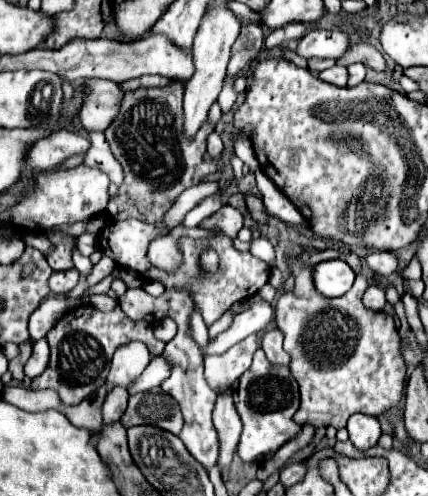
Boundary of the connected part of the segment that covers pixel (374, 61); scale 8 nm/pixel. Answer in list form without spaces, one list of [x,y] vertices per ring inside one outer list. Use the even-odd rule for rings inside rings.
[[[360,42],[360,44],[354,44],[340,60],[338,60],[342,66],[348,66],[348,64],[354,64],[354,62],[362,62],[364,66],[376,70],[376,72],[384,72],[386,70],[386,60],[382,56],[382,52],[378,52],[374,46],[366,44],[366,42]]]

